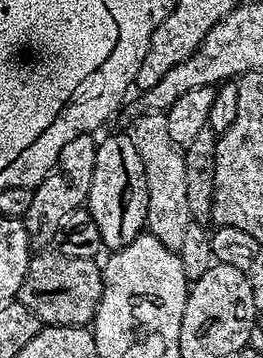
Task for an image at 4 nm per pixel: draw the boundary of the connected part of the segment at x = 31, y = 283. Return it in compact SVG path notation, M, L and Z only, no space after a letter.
M42 250L31 259L28 268L28 274L22 283L22 289L18 291L17 299L21 300L24 306L28 306L28 310L32 310L32 314L36 314L36 318L42 321L43 325L53 326L55 324L69 324L71 326L86 326L93 321L94 315L98 313L98 303L102 297L102 268L97 265L94 260L88 258L68 258L68 254L60 254L57 250Z

